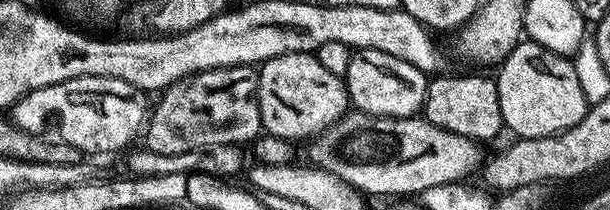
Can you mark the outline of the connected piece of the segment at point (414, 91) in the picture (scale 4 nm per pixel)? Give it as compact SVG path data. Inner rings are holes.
M357 49L350 57L344 79L351 105L370 116L410 118L421 113L426 103L427 73L400 58L392 58L392 54L384 54L384 50Z

